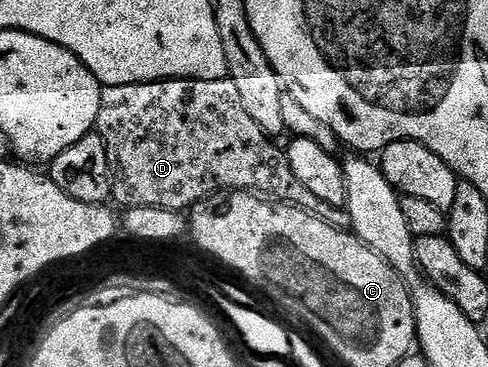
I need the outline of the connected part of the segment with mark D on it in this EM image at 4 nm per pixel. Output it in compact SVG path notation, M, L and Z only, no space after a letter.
M230 78L155 80L151 84L104 87L95 128L105 142L111 175L115 177L111 182L111 194L114 203L120 204L120 209L160 208L182 213L220 190L246 190L305 210L313 214L313 218L321 218L321 222L334 228L351 228L351 217L343 208L321 202L321 198L314 196L303 183L297 182L297 174L293 174L293 166L289 166L286 151L278 148L275 145L278 143L266 136L253 118L249 118L241 102L241 94Z

